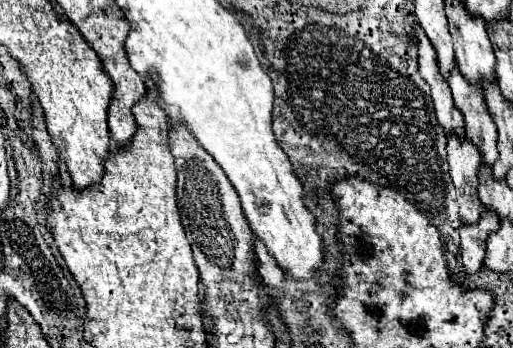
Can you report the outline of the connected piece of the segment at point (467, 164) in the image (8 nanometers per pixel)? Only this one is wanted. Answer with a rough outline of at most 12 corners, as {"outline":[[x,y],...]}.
{"outline":[[448,136],[450,178],[460,220],[478,222],[482,154],[468,138]]}

